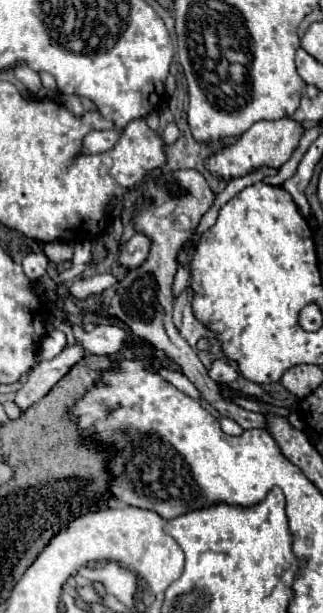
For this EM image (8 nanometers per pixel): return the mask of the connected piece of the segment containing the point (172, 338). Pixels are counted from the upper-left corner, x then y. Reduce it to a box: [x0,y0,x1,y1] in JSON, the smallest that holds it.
[108,169,264,429]

